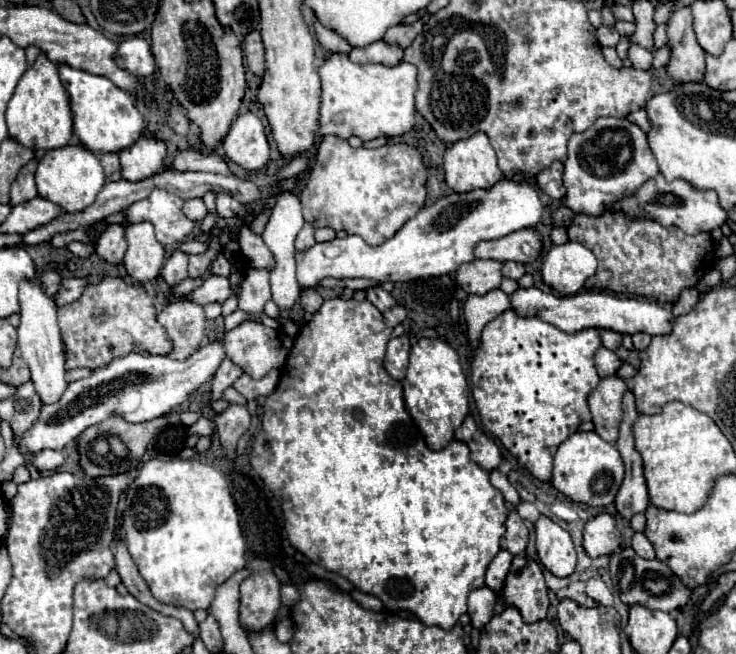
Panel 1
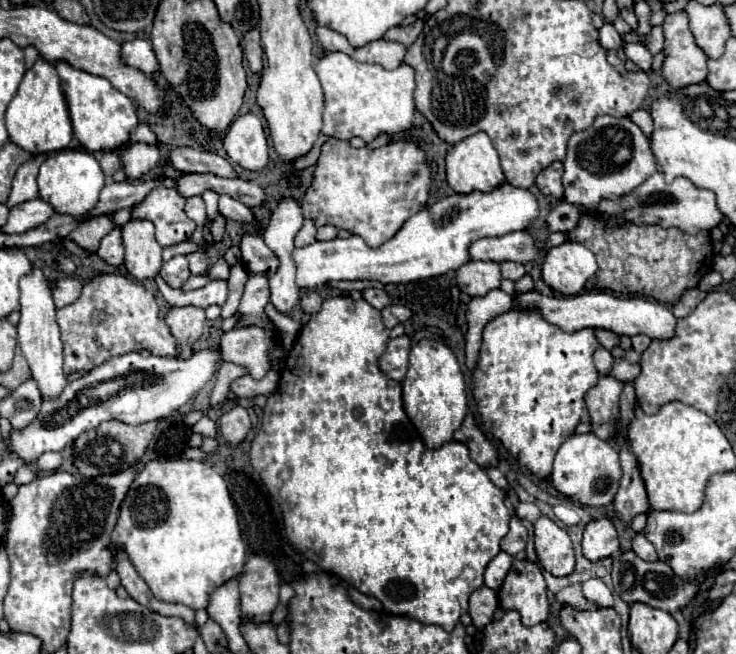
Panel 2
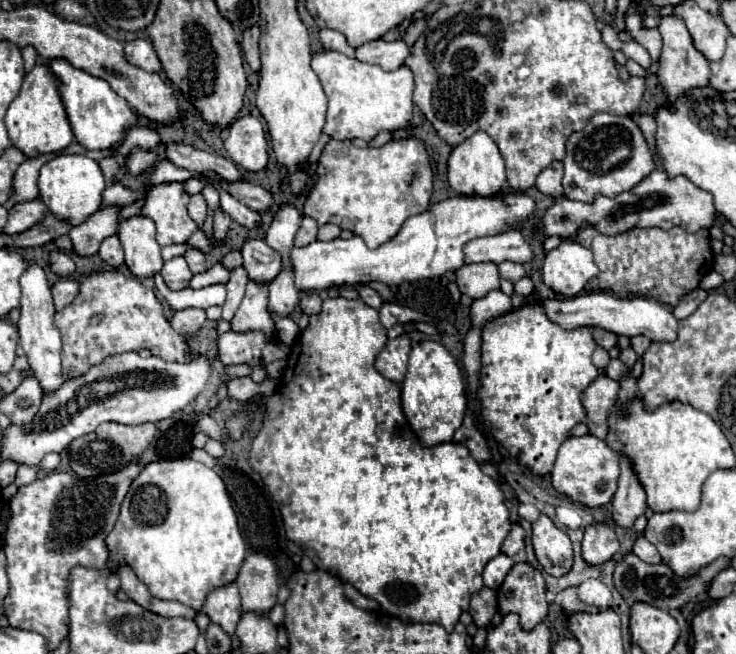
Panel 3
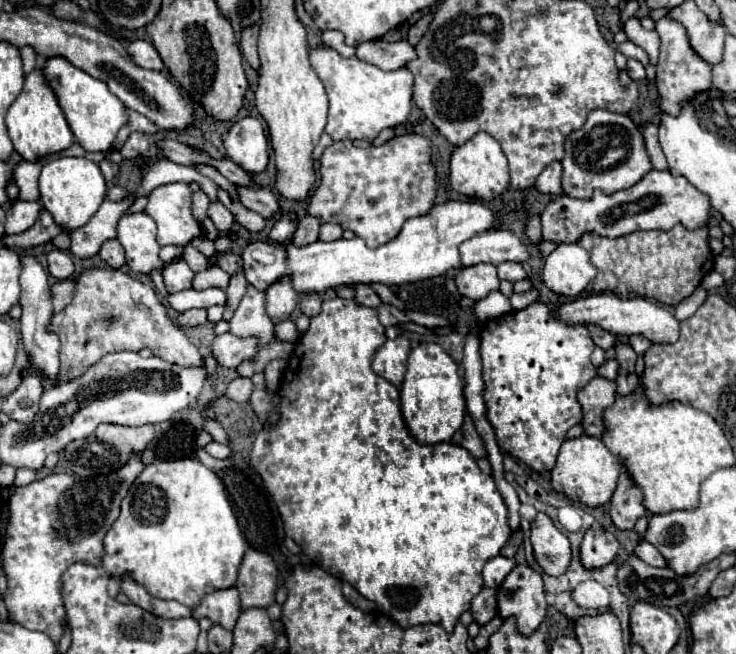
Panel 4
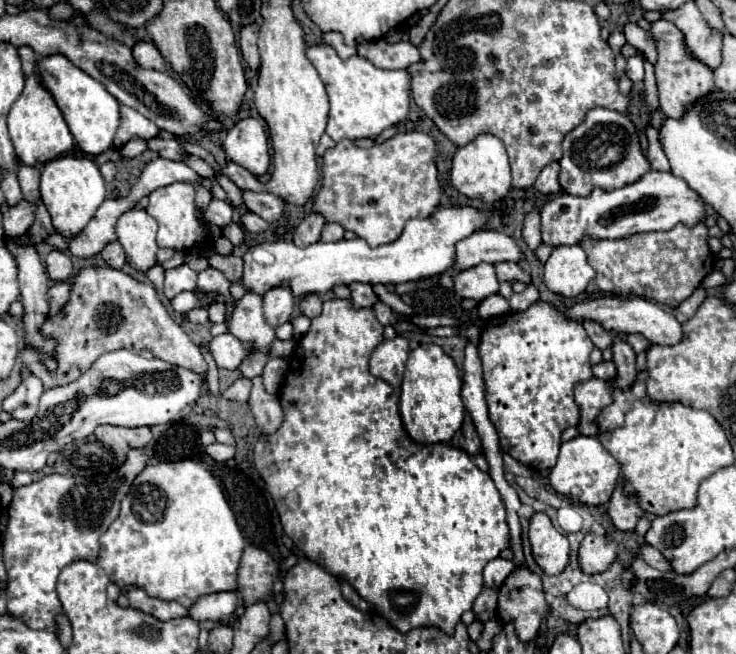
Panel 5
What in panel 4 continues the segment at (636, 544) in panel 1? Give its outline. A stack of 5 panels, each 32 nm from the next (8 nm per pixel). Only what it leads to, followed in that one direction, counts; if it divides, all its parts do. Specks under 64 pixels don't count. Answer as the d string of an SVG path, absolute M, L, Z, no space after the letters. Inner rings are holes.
M640 542L636 546L636 556L642 558L646 564L656 566L656 568L666 568L668 566L666 560L664 560L664 556L660 556L660 552L652 544L648 544L648 542Z

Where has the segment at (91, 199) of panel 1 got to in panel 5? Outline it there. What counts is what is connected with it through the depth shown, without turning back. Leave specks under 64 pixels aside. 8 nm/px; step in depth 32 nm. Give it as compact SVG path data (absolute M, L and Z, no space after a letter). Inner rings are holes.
M64 156L48 162L42 168L40 198L52 216L52 226L56 228L56 232L66 240L72 240L84 230L84 226L96 214L98 206L106 200L106 182L92 160Z

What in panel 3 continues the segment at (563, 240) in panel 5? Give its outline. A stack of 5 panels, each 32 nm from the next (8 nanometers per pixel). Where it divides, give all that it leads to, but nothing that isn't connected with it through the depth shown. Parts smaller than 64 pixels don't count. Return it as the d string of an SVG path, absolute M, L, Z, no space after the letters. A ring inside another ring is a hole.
M664 170L650 172L640 184L636 184L628 192L620 192L614 198L596 196L594 202L578 202L568 200L566 196L556 198L556 202L546 210L542 224L544 236L558 236L562 240L572 240L582 228L590 226L606 236L616 236L628 232L632 228L662 228L670 230L674 226L682 226L688 232L698 232L700 228L710 228L716 218L716 210L712 204L712 196L700 188L696 188L688 178L676 176L670 178Z

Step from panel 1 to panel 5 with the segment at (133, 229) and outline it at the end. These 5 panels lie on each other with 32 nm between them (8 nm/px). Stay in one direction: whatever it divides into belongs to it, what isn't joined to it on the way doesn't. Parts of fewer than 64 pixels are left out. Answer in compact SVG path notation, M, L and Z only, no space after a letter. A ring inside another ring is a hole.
M130 208L116 222L116 236L132 268L144 272L156 264L156 220L144 208Z

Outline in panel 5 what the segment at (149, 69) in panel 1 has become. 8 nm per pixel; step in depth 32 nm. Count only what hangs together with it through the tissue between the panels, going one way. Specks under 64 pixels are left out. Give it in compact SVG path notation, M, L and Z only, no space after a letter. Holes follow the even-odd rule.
M138 42L134 48L132 48L132 54L136 58L136 62L142 66L142 68L152 68L152 70L166 70L166 60L162 58L160 50L150 44L150 42Z

